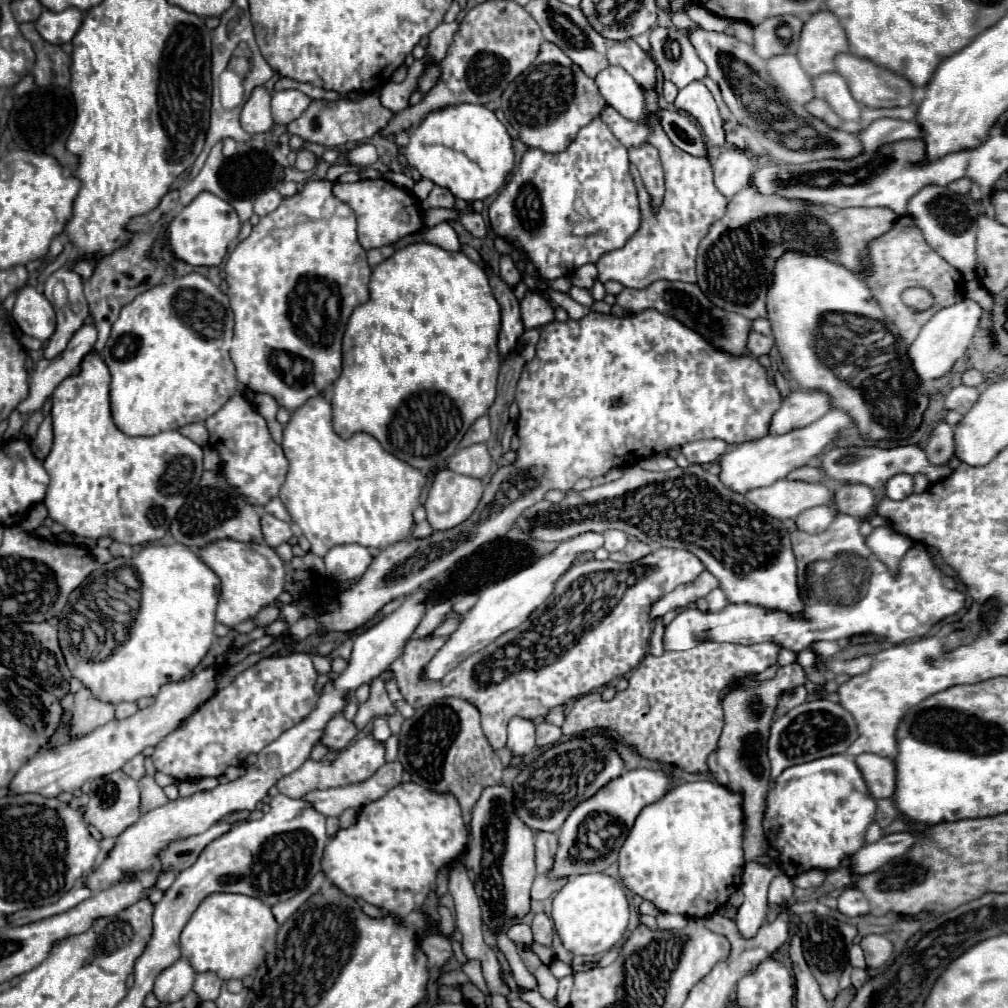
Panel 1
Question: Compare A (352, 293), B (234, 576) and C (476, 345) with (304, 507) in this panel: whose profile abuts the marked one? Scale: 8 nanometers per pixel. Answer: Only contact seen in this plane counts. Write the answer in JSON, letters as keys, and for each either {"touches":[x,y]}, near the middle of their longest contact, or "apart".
{"A":{"touches":[306,401]},"B":"apart","C":{"touches":[373,437]}}

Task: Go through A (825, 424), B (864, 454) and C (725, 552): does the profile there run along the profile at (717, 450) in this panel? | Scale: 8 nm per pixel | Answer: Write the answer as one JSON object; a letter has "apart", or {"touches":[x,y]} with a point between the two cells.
{"A":{"touches":[723,454]},"B":"apart","C":{"touches":[696,463]}}

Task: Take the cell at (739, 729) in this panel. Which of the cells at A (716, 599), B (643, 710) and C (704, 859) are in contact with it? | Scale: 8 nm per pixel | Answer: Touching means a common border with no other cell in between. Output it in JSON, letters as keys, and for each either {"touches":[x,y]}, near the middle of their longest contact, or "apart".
{"A":"apart","B":{"touches":[718,737]},"C":{"touches":[743,810]}}

